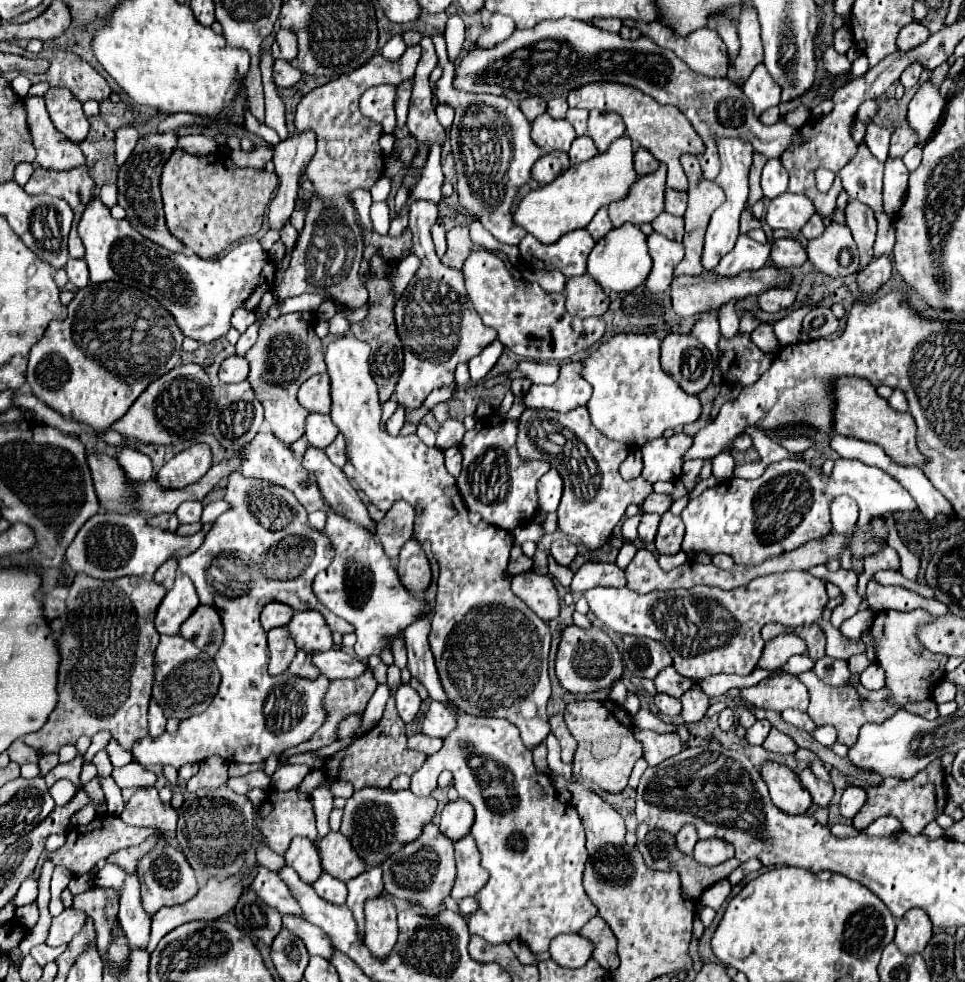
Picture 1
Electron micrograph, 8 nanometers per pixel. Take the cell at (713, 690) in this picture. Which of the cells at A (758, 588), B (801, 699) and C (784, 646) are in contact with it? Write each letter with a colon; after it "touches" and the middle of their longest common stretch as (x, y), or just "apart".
A: touches (728, 673)
B: touches (755, 684)
C: touches (764, 668)

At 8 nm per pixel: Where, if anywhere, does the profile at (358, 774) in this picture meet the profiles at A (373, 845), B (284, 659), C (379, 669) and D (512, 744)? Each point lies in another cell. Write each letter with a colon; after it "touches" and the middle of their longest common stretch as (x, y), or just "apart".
A: touches (373, 787)
B: apart
C: touches (386, 675)
D: touches (421, 766)

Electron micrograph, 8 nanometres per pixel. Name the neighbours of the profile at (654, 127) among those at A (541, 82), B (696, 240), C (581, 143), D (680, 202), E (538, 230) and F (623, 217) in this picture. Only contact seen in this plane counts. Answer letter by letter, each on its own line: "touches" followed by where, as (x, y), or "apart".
A: touches (654, 100)
B: touches (684, 169)
C: apart
D: touches (676, 189)
E: touches (631, 139)
F: touches (666, 173)

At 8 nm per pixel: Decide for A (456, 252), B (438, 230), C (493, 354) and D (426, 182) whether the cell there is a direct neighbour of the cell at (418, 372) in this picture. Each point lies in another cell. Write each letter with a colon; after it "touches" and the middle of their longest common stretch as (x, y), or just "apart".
A: touches (448, 266)
B: touches (432, 239)
C: touches (481, 350)
D: touches (425, 200)

